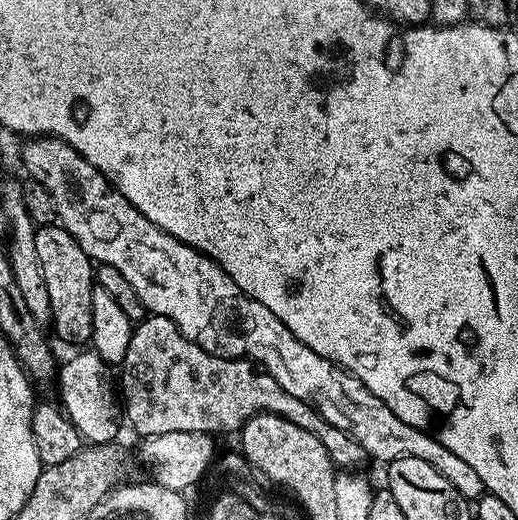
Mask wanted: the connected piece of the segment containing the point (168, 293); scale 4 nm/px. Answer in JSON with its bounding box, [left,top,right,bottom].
[22,136,484,500]

